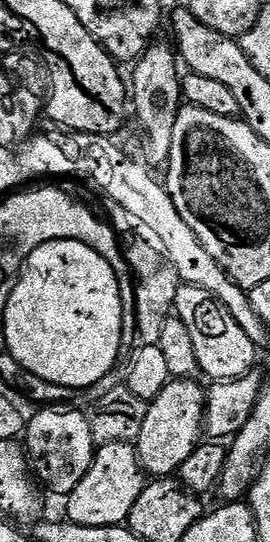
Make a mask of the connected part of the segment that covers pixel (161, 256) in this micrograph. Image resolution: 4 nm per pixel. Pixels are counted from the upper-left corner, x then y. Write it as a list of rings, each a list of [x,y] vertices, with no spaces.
[[[105,199],[104,214],[114,231],[117,238],[123,244],[125,257],[129,261],[129,268],[133,270],[133,292],[137,298],[137,322],[135,330],[146,347],[156,347],[159,341],[159,333],[163,330],[163,321],[167,321],[174,314],[173,302],[177,296],[177,290],[181,288],[181,278],[171,265],[171,257],[167,253],[167,245],[163,245],[163,237],[159,237],[151,228],[147,226],[147,221],[135,217],[119,201]]]

